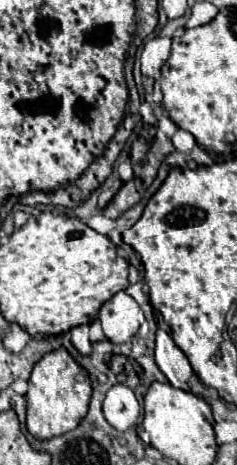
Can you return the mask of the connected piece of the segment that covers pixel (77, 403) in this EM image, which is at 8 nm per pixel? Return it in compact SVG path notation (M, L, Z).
M61 346L45 354L35 364L25 398L27 398L27 430L39 440L49 440L65 432L71 432L83 420L91 400L91 380L87 370L81 368L75 362L75 358Z

